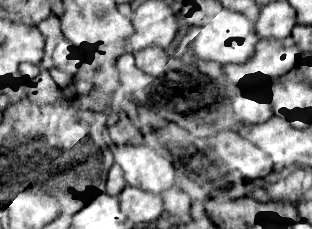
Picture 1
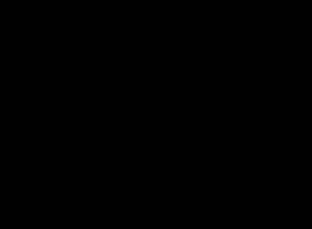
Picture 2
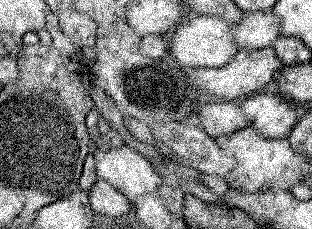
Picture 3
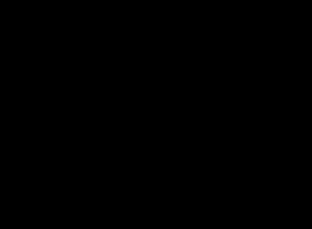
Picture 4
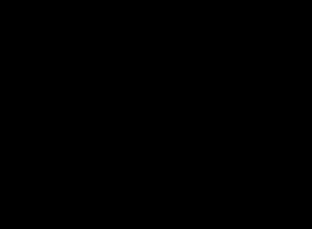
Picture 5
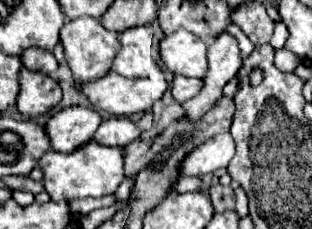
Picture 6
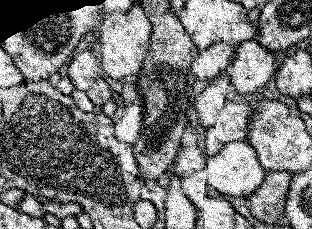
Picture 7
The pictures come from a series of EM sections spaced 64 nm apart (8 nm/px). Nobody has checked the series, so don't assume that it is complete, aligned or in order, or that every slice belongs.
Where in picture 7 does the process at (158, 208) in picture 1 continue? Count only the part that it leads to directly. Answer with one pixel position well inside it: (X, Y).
(83, 71)

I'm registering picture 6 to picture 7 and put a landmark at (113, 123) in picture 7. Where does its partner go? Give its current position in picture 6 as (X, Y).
(230, 165)

